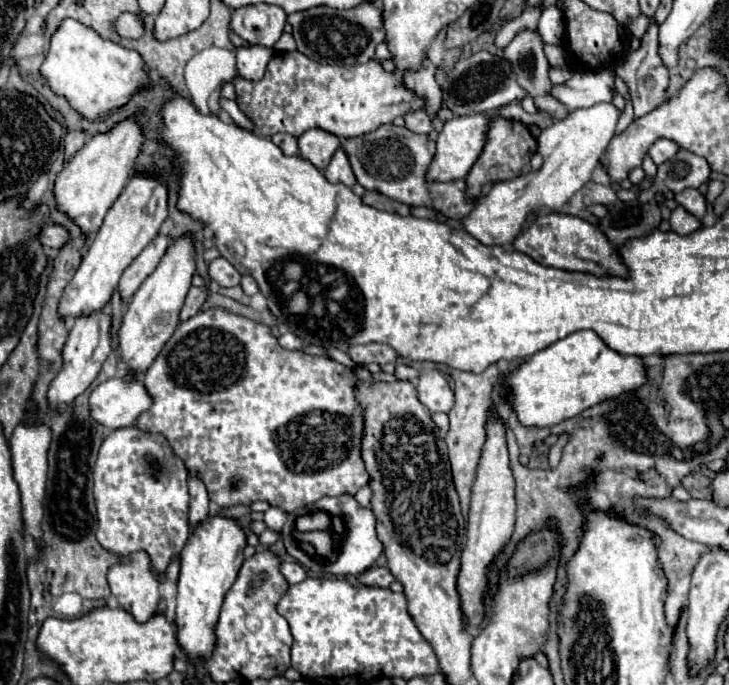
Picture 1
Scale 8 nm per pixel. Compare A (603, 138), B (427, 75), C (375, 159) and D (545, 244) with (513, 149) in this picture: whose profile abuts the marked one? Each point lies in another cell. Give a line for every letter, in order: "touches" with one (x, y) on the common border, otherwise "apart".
A: touches (513, 177)
B: apart
C: touches (467, 190)
D: apart

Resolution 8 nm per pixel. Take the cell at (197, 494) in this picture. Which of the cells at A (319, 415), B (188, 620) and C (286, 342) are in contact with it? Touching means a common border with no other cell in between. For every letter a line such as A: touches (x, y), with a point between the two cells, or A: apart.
A: touches (204, 484)
B: touches (199, 519)
C: apart

